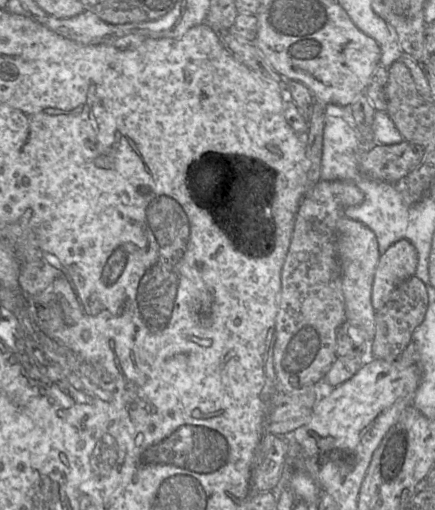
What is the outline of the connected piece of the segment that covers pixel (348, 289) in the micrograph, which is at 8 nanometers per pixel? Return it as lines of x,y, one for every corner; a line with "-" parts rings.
345,215
337,222
338,252
341,266
341,287
345,301
346,321
359,327
364,343
372,341
375,335
376,310
371,303
372,283
381,253
375,233
365,224

